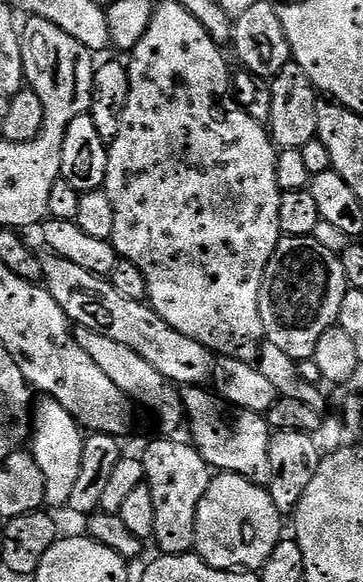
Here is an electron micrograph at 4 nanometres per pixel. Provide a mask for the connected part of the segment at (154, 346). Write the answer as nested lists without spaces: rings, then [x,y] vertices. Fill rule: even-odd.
[[[52,253],[41,255],[43,286],[49,290],[51,297],[59,301],[59,309],[68,317],[70,324],[95,329],[95,333],[103,333],[103,337],[111,337],[111,341],[119,341],[119,345],[127,345],[147,365],[155,365],[163,377],[167,377],[174,385],[205,385],[212,380],[214,352],[207,350],[199,341],[191,341],[191,337],[183,337],[163,317],[153,312],[153,308],[145,301],[131,301],[131,297],[123,297],[123,293],[115,290],[108,278],[87,273],[80,265],[71,261],[63,261],[63,257]]]

